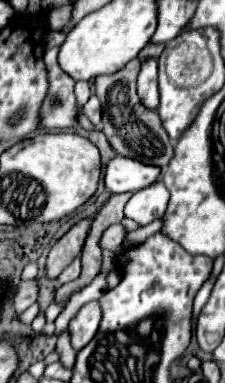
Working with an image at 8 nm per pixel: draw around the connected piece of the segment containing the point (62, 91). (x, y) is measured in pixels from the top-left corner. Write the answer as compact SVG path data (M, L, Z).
M46 50L46 68L50 74L50 92L42 104L42 126L70 128L76 124L78 102L74 98L74 78L58 66L58 50Z

